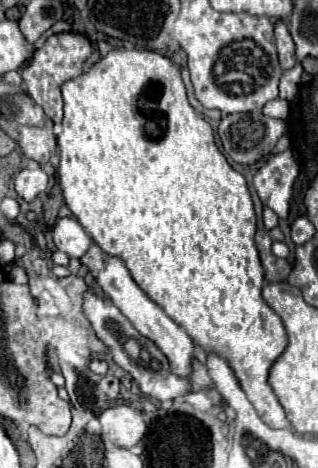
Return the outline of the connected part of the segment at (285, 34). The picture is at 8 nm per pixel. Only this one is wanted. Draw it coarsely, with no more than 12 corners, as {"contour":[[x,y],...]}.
{"contour":[[285,20],[275,24],[275,40],[283,70],[297,64],[295,42]]}

